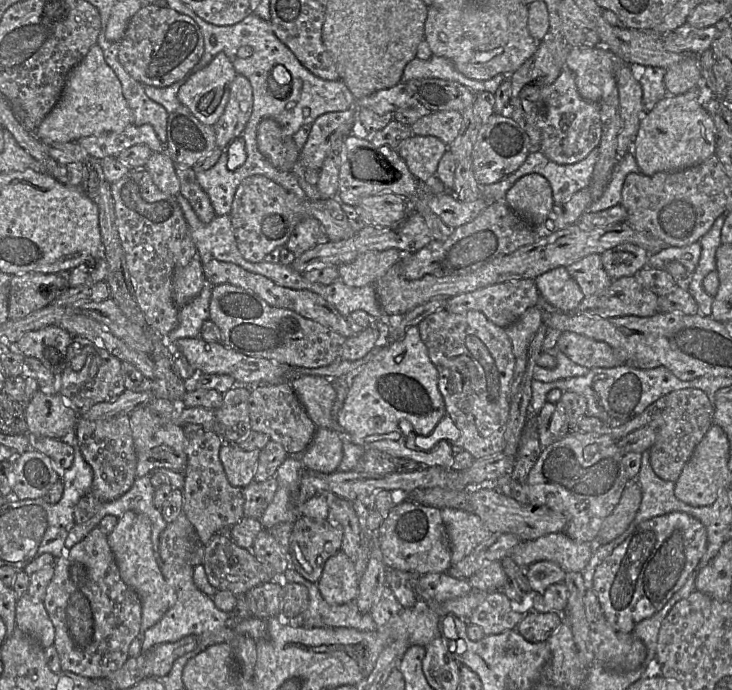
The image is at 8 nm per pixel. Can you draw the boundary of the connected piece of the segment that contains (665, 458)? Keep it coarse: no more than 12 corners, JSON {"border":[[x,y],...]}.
{"border":[[673,391],[621,426],[584,415],[571,431],[619,441],[657,423],[649,450],[675,483],[713,425],[713,398]]}

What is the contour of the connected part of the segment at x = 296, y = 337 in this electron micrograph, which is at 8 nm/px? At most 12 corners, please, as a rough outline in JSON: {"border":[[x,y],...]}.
{"border":[[212,286],[223,345],[328,366],[347,339],[253,291]]}

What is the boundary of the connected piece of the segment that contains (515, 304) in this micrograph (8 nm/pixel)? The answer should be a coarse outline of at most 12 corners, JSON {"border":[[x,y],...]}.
{"border":[[533,279],[449,298],[454,314],[479,311],[507,328],[540,305]]}

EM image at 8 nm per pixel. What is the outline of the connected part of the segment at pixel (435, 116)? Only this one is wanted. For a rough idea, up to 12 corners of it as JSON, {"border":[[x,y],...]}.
{"border":[[431,112],[410,126],[413,135],[450,145],[462,128],[462,113]]}

